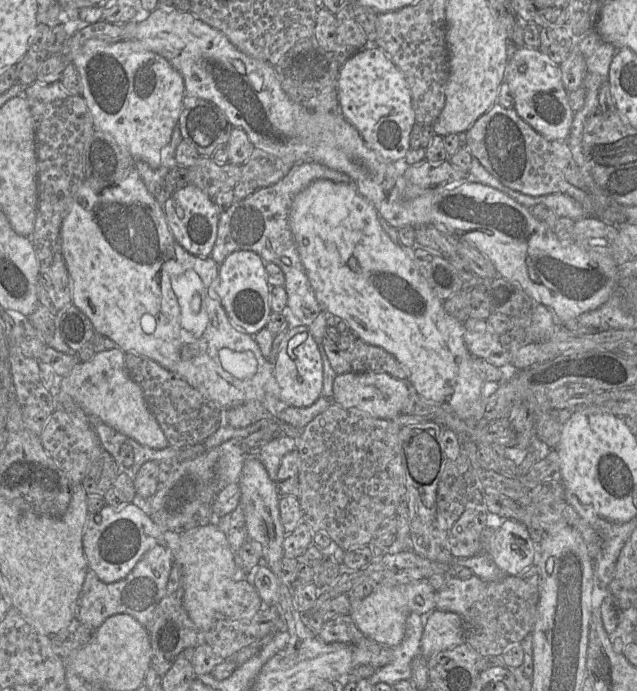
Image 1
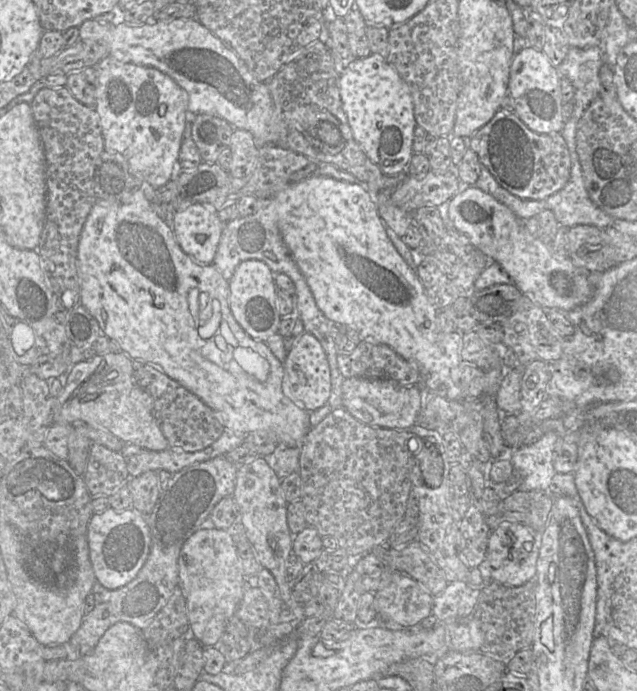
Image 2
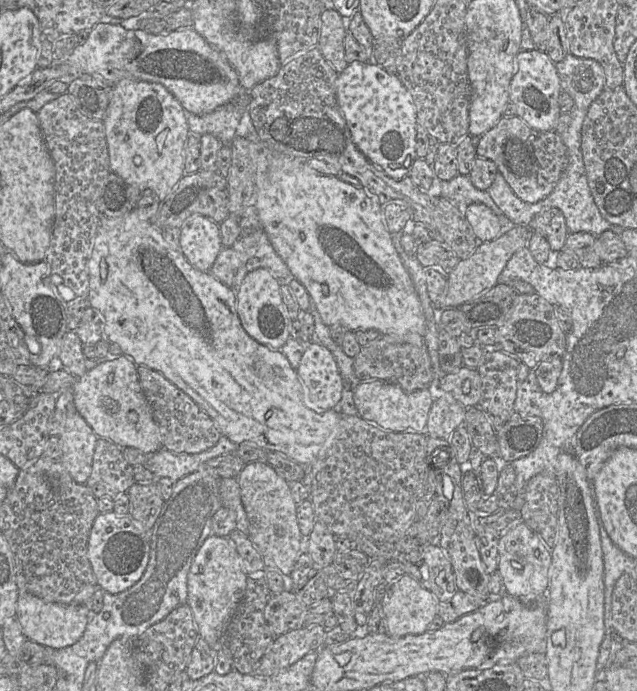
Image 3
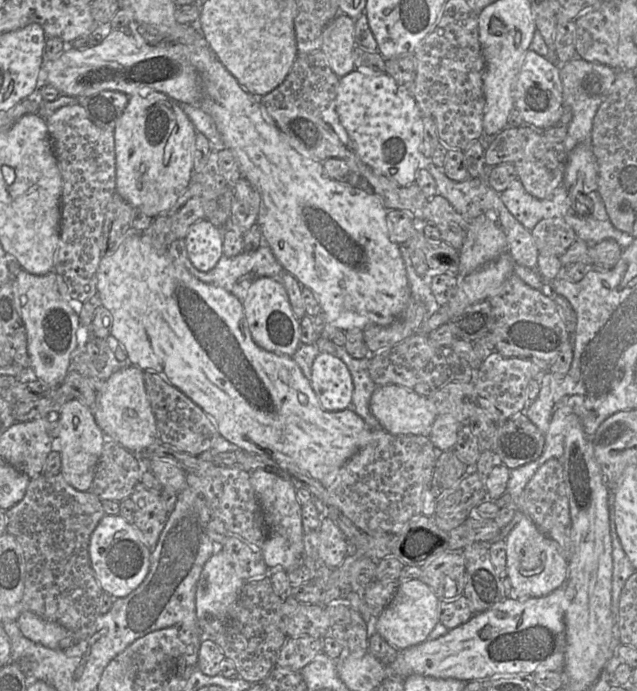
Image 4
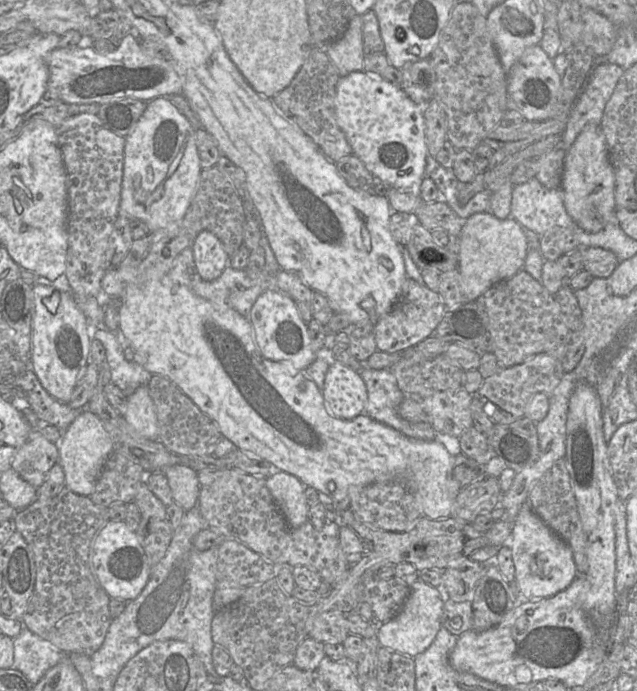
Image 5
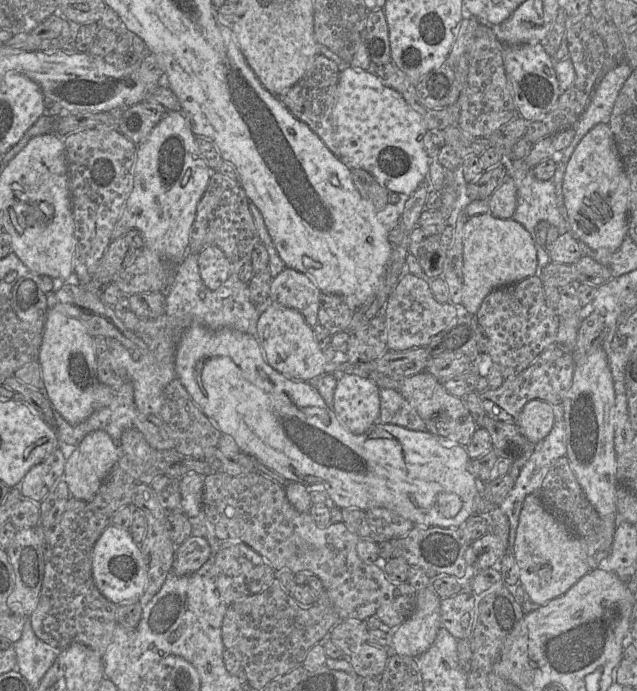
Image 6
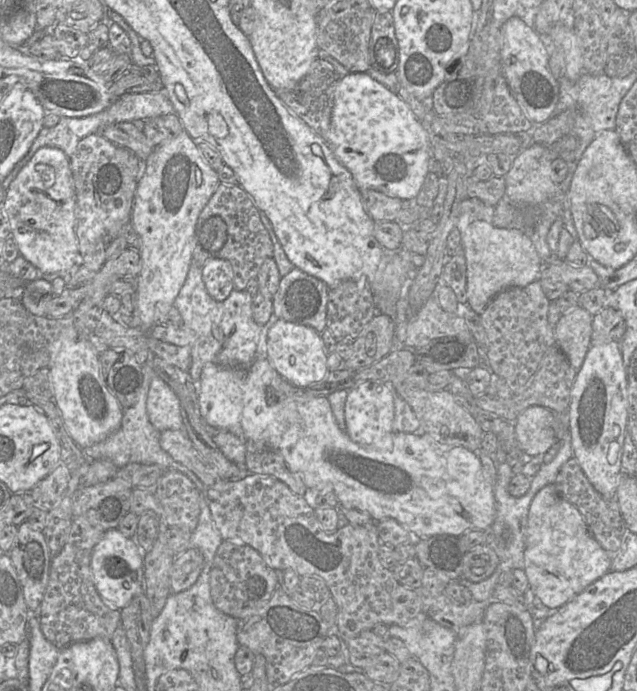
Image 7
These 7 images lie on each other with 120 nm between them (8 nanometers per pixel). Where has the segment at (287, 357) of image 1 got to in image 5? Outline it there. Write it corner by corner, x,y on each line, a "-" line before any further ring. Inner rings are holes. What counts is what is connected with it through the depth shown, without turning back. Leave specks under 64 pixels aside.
337,360
330,362
321,393
330,413
337,418
349,420
365,411
368,400
365,382
359,372

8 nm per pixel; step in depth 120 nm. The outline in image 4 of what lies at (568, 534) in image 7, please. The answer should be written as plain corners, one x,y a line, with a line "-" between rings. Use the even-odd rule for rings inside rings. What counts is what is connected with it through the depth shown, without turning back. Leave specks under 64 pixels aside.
526,515
520,519
505,538
507,574
512,588
525,601
543,597
561,587
567,577
568,561
557,542
542,532

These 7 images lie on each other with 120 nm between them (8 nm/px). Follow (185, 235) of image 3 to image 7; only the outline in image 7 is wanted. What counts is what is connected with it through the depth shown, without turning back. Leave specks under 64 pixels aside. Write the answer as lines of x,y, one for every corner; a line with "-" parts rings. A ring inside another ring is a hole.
210,258
204,263
202,279
207,292
216,301
225,300
234,289
232,266
222,258

